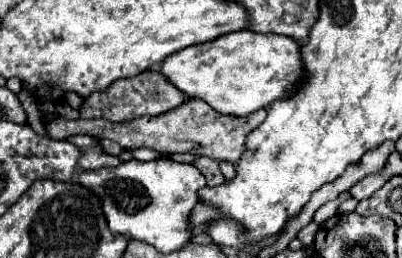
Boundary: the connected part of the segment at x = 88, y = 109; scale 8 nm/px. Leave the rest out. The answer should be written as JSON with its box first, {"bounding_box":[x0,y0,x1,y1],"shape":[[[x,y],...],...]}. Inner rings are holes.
{"bounding_box":[80,71,190,123],"shape":[[[144,71],[136,77],[128,77],[128,79],[120,79],[120,81],[112,83],[108,91],[86,97],[80,107],[80,117],[82,119],[102,117],[112,123],[126,123],[126,121],[132,121],[132,119],[144,117],[144,115],[150,115],[150,117],[164,115],[164,113],[184,105],[188,99],[190,97],[184,95],[178,87],[174,87],[160,71]]]}

